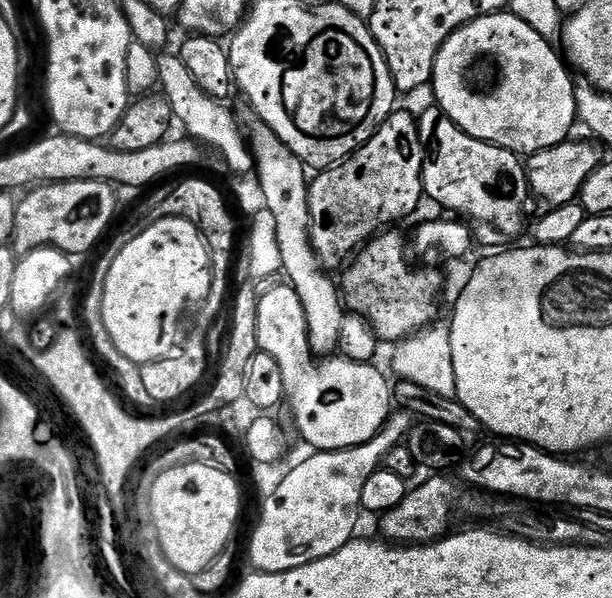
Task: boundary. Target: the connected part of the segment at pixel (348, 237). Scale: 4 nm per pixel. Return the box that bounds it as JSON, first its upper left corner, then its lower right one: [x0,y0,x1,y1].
[308,111,426,269]

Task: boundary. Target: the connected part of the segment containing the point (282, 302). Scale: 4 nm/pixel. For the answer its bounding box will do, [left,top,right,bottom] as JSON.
[258,282,394,452]

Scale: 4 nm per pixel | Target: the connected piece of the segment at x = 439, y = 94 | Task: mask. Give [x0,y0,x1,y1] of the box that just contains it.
[430,10,578,157]

